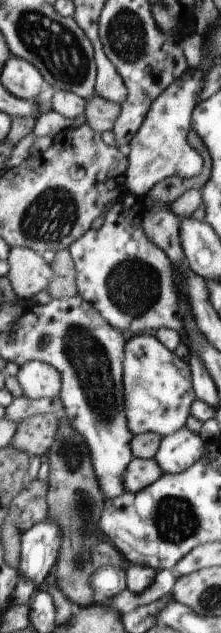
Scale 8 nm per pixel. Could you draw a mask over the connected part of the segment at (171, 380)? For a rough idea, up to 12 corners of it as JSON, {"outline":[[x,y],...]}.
{"outline":[[153,334],[123,350],[133,436],[181,430],[195,400],[189,364]]}

